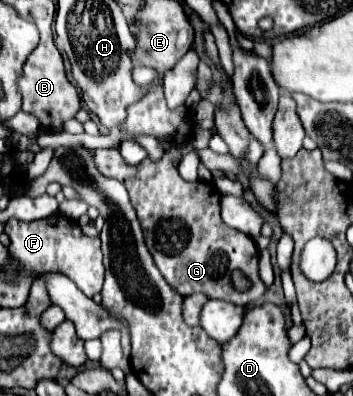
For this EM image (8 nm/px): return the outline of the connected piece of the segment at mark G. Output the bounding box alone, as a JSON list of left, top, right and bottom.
[92,146,266,306]

